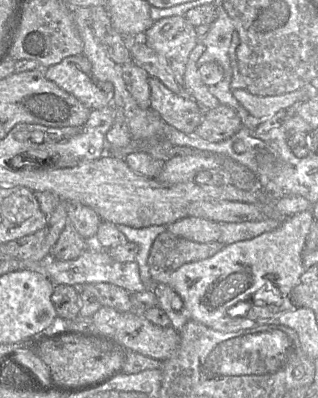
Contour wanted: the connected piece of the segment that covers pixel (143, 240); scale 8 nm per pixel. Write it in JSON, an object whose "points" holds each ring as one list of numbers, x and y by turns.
{"points":[[116,225,119,231,121,231,129,242,138,245,139,250,136,255,135,261,139,267,139,274,141,281,146,286,147,290,153,289,154,281,151,278,148,258,151,250,151,246,155,238,164,231,167,231,165,225,152,225,143,228,134,228,127,225]]}

